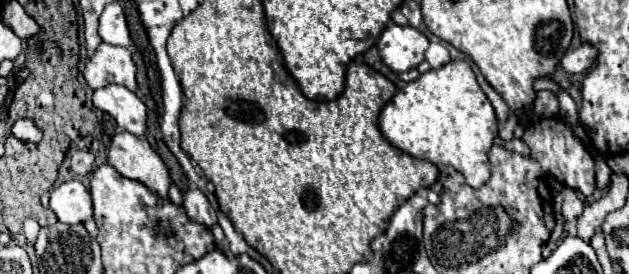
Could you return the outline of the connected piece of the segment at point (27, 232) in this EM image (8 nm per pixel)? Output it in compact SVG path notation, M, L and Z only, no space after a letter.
M26 219L24 221L24 237L26 237L26 241L30 243L30 245L34 245L36 243L36 237L38 237L38 231L40 231L40 225L34 221L34 219Z

